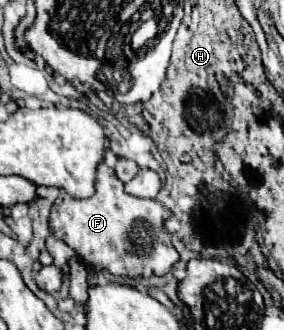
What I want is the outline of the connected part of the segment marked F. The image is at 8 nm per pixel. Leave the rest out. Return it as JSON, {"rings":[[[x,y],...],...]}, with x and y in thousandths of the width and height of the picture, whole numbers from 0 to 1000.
{"rings":[[[356,494],[342,506],[335,585],[313,603],[264,603],[236,579],[208,591],[201,645],[173,658],[194,718],[229,730],[271,779],[335,809],[377,815],[426,839],[581,833],[630,791],[630,767],[602,742],[602,718],[574,688],[595,639],[553,603],[489,603],[440,585],[405,518]]]}

